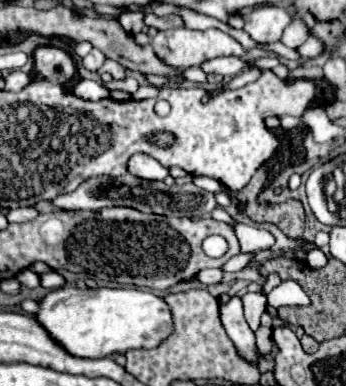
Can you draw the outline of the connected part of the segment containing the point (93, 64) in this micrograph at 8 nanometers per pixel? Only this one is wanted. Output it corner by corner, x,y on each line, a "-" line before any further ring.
93,48
85,58
83,58
83,66
87,68
87,70
99,70
101,66
103,66
103,62
105,62
107,58
105,58
105,54
101,52
101,50
97,50
97,48

